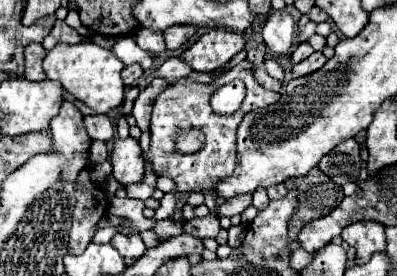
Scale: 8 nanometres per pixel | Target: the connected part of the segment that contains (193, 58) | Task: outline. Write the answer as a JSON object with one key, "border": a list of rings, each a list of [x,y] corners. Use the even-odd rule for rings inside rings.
{"border":[[[213,29],[199,37],[195,45],[191,45],[181,59],[193,69],[211,73],[231,61],[245,47],[243,35],[227,29]]]}

